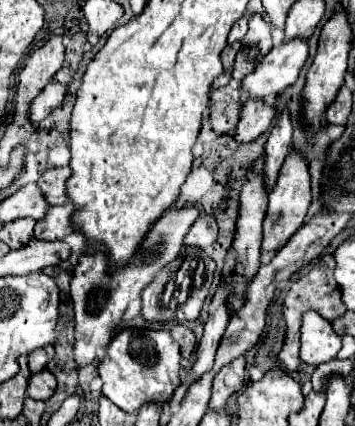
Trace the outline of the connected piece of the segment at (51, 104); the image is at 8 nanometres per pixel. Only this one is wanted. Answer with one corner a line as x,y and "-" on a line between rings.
50,83
44,93
40,93
40,97
36,97
36,101
32,101
30,105
30,119
34,123
40,123
44,117
48,117
56,107
62,105
62,101
68,95
68,85
62,83

